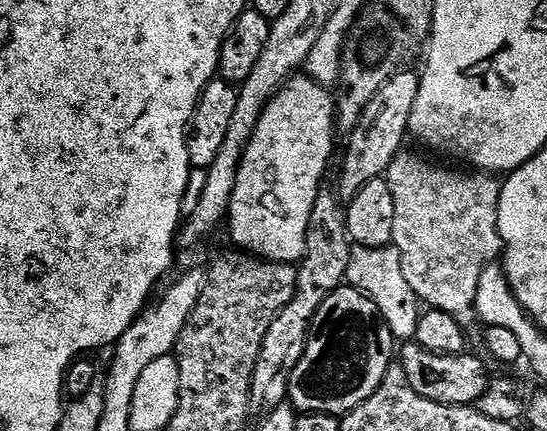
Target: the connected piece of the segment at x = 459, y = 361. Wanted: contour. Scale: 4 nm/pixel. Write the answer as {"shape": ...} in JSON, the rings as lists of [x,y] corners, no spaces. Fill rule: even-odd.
{"shape":[[[413,340],[407,341],[401,347],[400,365],[404,368],[404,376],[410,386],[416,392],[420,392],[420,396],[424,396],[424,400],[432,400],[436,404],[474,406],[480,400],[480,396],[484,396],[491,380],[491,375],[486,374],[485,364],[473,352],[437,354],[418,345]]]}

